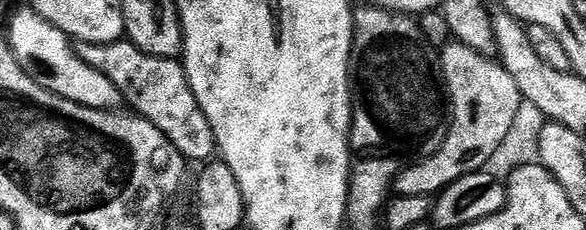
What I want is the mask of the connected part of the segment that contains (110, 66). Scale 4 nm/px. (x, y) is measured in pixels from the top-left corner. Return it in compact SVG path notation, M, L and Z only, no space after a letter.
M128 40L111 44L79 42L75 49L83 64L91 64L95 72L107 76L107 80L115 84L129 110L155 124L155 128L159 128L159 132L163 132L163 136L175 144L186 160L201 164L214 157L217 141L213 129L203 108L199 108L199 100L195 100L195 92L191 92L184 65L178 59L151 56Z

